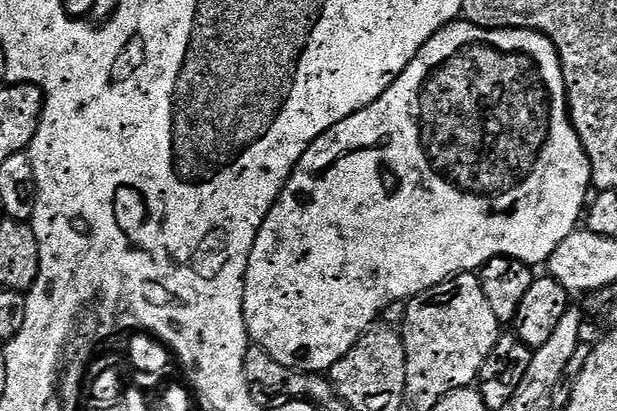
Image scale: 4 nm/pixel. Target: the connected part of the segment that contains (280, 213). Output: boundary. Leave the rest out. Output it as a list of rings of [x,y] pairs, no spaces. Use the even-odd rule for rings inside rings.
[[[467,20],[451,22],[438,32],[434,32],[430,36],[430,40],[426,40],[426,44],[420,46],[414,60],[410,60],[410,64],[406,64],[406,68],[396,77],[394,84],[390,84],[390,88],[386,88],[386,92],[382,92],[382,96],[378,96],[378,100],[374,100],[374,104],[346,116],[346,120],[334,124],[334,128],[330,128],[325,134],[318,136],[318,140],[314,140],[314,144],[310,144],[310,148],[306,148],[302,160],[298,160],[298,164],[292,169],[287,184],[284,185],[282,192],[276,198],[276,202],[270,208],[270,212],[254,240],[254,248],[250,252],[250,260],[244,277],[244,319],[246,320],[248,337],[255,345],[261,346],[271,358],[278,360],[278,364],[282,364],[286,368],[300,370],[303,374],[331,371],[332,365],[338,360],[342,360],[342,356],[346,356],[346,352],[350,352],[350,348],[360,339],[360,335],[375,323],[372,321],[379,316],[380,310],[386,309],[391,302],[401,301],[400,303],[403,303],[416,294],[426,292],[430,288],[442,284],[448,278],[453,278],[456,274],[479,271],[480,267],[485,266],[492,258],[513,258],[519,262],[527,262],[533,268],[539,267],[539,262],[540,265],[547,263],[549,256],[554,252],[554,248],[558,248],[558,244],[562,244],[562,240],[566,240],[566,236],[573,234],[581,225],[582,211],[589,201],[590,193],[588,194],[588,190],[590,191],[591,186],[590,160],[582,148],[580,138],[576,135],[576,129],[572,127],[572,120],[568,113],[568,91],[564,88],[564,73],[560,67],[560,57],[555,44],[545,33],[535,28],[523,30],[520,26],[508,24],[502,30],[495,30],[486,26],[475,26]]]

